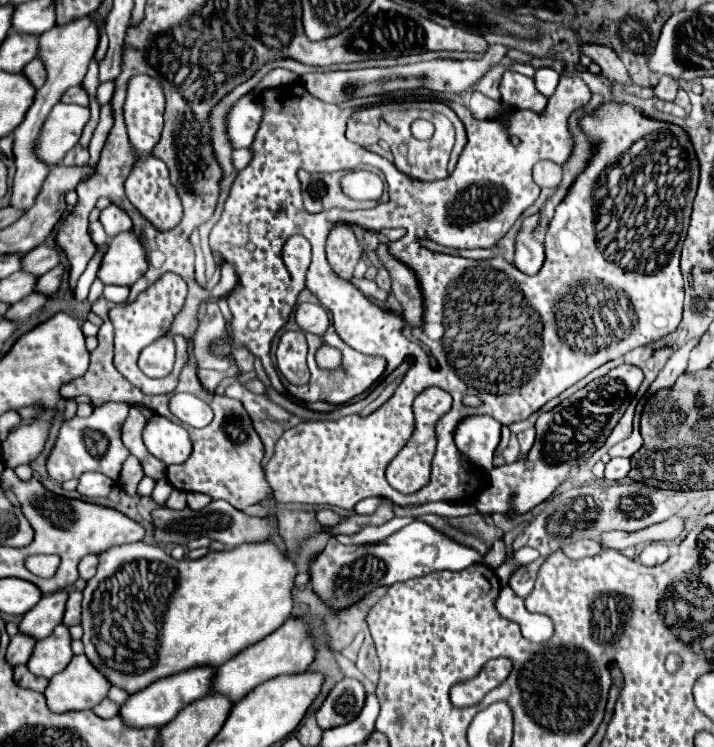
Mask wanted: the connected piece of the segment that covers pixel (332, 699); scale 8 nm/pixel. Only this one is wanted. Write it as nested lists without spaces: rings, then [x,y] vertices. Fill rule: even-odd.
[[[344,678],[332,688],[328,698],[316,712],[320,728],[328,730],[352,722],[364,708],[364,700],[366,700],[364,686],[354,678]]]

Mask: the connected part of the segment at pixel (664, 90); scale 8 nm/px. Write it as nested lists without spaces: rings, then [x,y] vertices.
[[[662,76],[658,80],[658,84],[654,86],[654,96],[660,100],[666,100],[666,102],[674,102],[676,92],[678,92],[678,80],[674,80],[670,76]]]

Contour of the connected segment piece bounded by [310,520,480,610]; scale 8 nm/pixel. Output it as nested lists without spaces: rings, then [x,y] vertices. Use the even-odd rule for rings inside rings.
[[[414,520],[390,538],[378,544],[366,546],[342,546],[334,536],[328,540],[324,552],[314,560],[310,574],[314,592],[332,608],[348,608],[360,600],[366,592],[378,586],[392,586],[410,578],[420,578],[436,570],[462,570],[468,564],[480,562],[480,554],[474,548],[458,544],[446,534],[434,530],[422,520]]]

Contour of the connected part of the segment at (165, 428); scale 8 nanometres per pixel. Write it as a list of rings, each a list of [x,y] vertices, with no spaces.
[[[158,414],[146,422],[142,438],[148,452],[168,466],[184,462],[192,452],[192,442],[186,428]]]

